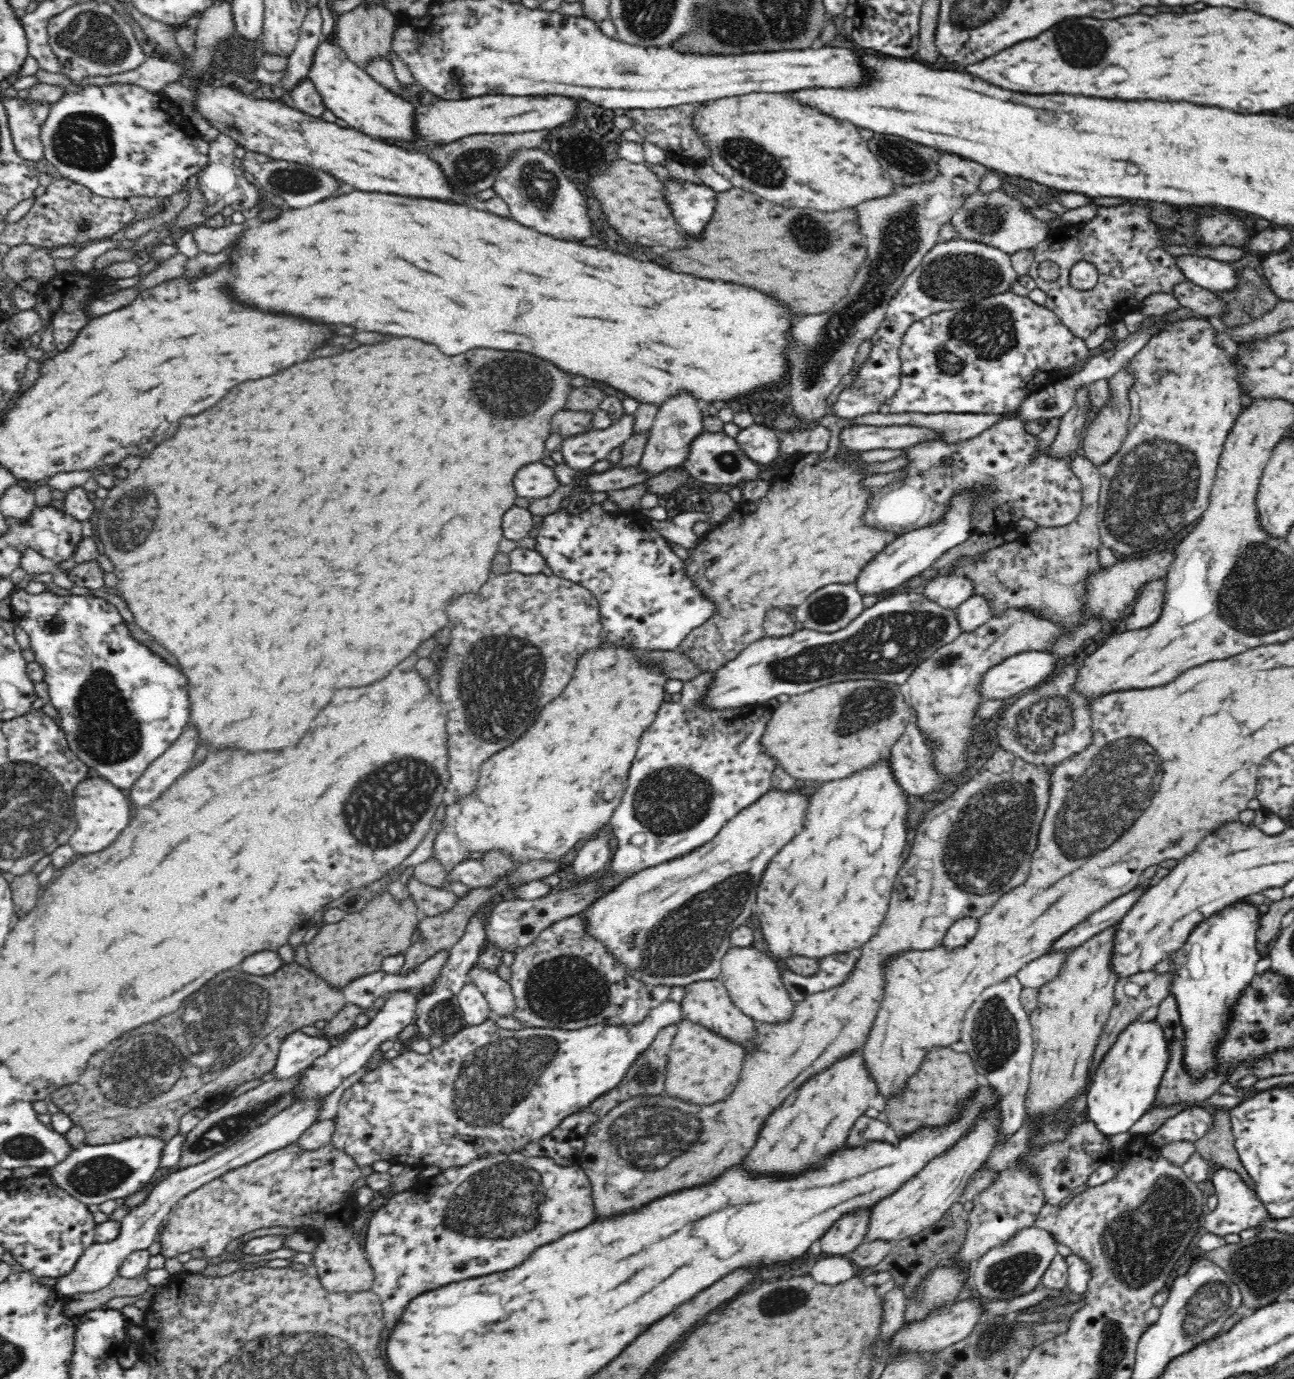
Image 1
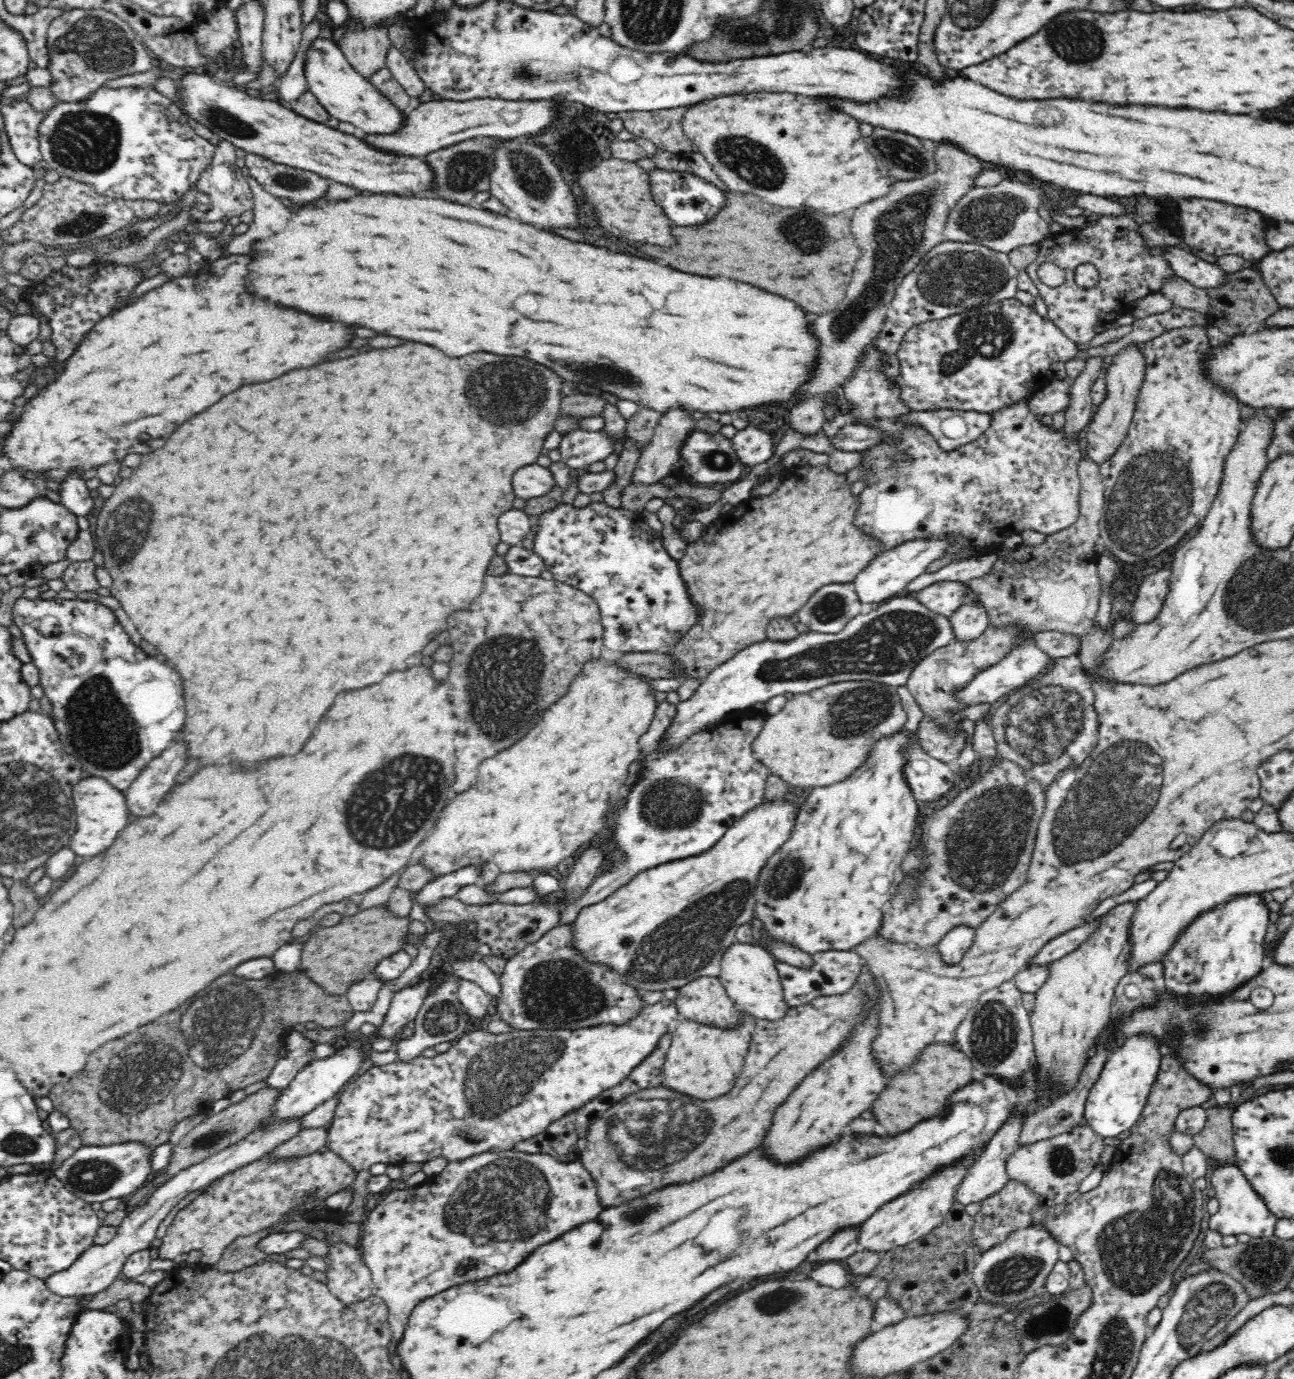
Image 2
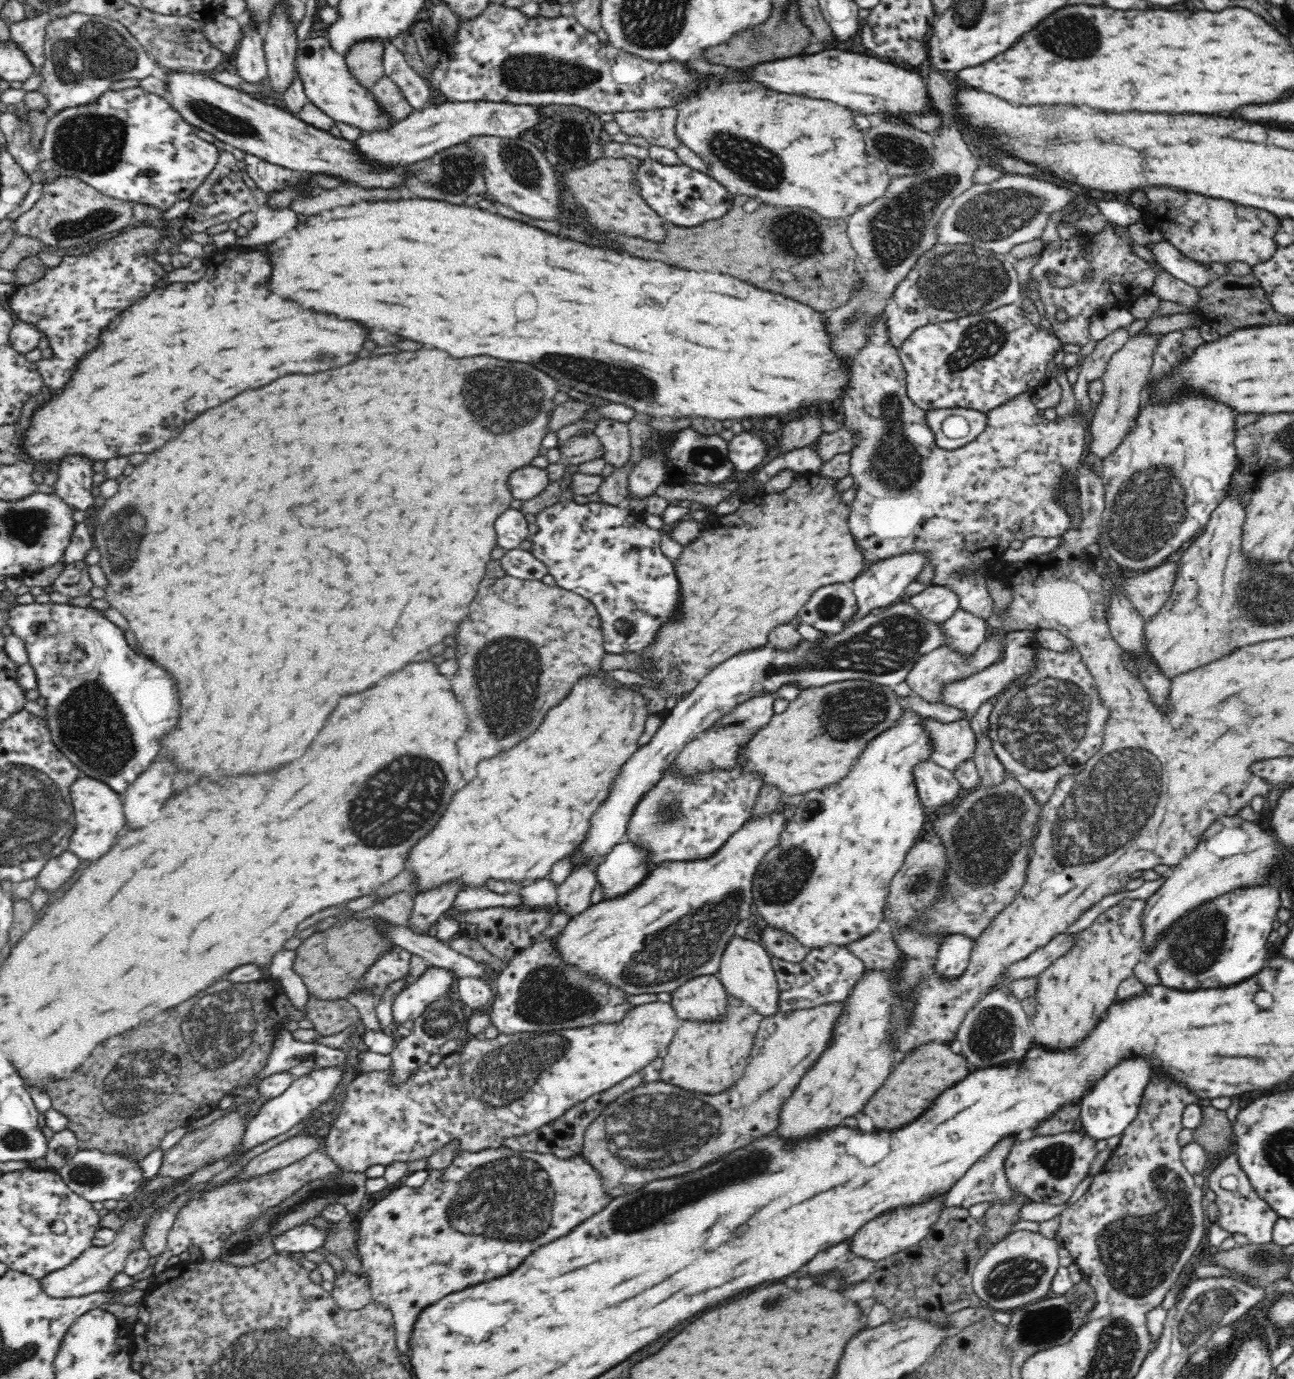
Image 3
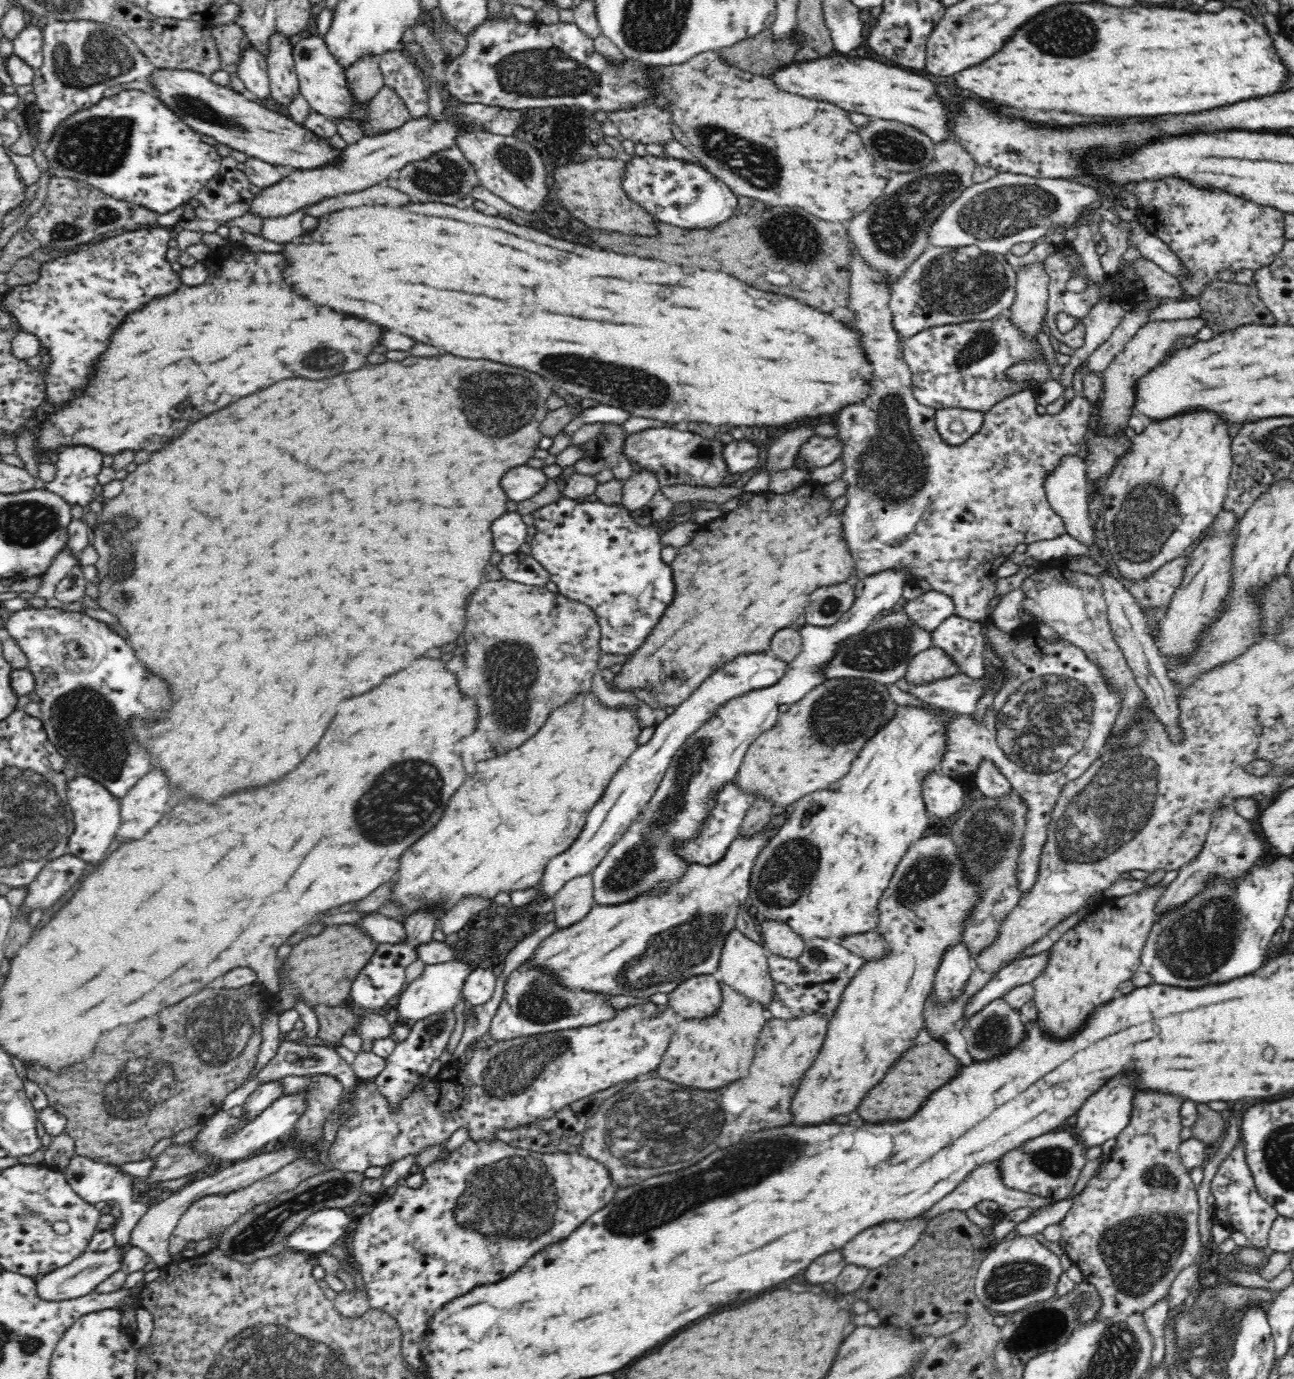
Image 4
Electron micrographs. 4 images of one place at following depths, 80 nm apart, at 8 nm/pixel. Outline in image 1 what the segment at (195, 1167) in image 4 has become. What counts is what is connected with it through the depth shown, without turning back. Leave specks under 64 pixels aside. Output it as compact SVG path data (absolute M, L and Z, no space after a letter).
M298 1074L289 1079L272 1079L261 1083L259 1086L248 1090L235 1099L227 1098L225 1103L215 1107L212 1112L200 1120L198 1124L186 1134L186 1139L181 1148L179 1161L172 1166L173 1171L200 1164L210 1156L230 1148L238 1140L242 1140L254 1128L266 1124L275 1114L282 1112L292 1104L292 1092L298 1084Z

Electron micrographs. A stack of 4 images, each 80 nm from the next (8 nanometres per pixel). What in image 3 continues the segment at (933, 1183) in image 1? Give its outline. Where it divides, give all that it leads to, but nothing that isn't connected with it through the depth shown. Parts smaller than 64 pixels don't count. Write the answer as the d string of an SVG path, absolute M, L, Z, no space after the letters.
M944 1195L930 1199L917 1207L904 1207L896 1212L887 1212L878 1216L866 1224L864 1228L860 1228L853 1238L848 1242L850 1251L854 1254L854 1258L862 1258L870 1261L884 1260L887 1256L894 1255L896 1252L906 1251L914 1244L918 1244L931 1231L932 1226L936 1224L938 1216L942 1209L942 1200Z

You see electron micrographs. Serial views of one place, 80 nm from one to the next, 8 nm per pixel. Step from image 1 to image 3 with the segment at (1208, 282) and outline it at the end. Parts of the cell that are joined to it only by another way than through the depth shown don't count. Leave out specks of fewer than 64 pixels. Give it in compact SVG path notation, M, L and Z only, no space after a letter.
M1158 240L1144 245L1153 254L1153 261L1172 276L1197 288L1202 288L1210 282L1208 269L1204 265L1188 259L1168 241Z

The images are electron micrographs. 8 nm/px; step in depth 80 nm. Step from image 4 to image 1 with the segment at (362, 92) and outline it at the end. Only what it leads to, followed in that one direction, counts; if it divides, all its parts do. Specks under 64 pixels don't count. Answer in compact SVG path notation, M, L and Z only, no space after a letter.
M358 5L353 11L335 18L334 34L336 45L342 48L352 63L364 69L376 59L386 57L392 52L395 15L384 7L364 7Z

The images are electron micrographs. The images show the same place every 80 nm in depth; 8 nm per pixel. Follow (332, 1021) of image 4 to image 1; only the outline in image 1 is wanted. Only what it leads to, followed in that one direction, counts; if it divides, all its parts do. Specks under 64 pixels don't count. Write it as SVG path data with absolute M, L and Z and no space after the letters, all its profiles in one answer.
M292 963L282 965L276 972L261 977L248 975L236 966L236 968L228 970L228 972L222 972L214 980L210 980L204 988L200 988L200 992L194 992L184 1002L184 1008L182 1010L176 1010L170 1016L164 1016L164 1018L156 1020L156 1024L144 1024L142 1028L136 1028L134 1032L128 1032L128 1036L120 1036L120 1040L112 1040L112 1044L108 1044L108 1048L104 1048L104 1052L100 1052L100 1056L96 1056L96 1068L88 1068L88 1072L84 1072L84 1076L80 1076L80 1080L76 1080L75 1083L57 1088L50 1094L48 1100L53 1102L60 1111L66 1113L72 1119L74 1125L78 1125L84 1129L84 1132L86 1132L85 1145L113 1144L144 1136L158 1138L168 1143L168 1140L177 1134L180 1118L184 1114L195 1108L208 1110L210 1106L216 1107L217 1105L221 1105L221 1102L227 1100L236 1086L240 1086L240 1084L251 1080L260 1080L276 1066L281 1042L289 1034L298 1031L302 1026L313 1025L316 1020L324 1020L327 1023L342 1008L346 1008L346 1006L348 1006L348 1003L343 990L330 987L326 981L320 979L317 974L312 973L312 971L301 964Z

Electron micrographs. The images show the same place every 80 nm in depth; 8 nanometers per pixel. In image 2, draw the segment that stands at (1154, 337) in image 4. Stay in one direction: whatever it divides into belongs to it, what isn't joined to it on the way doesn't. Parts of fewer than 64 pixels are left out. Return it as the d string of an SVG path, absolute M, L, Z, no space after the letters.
M1140 343L1126 344L1112 356L1112 362L1104 374L1106 397L1098 405L1098 410L1093 415L1090 425L1084 429L1087 459L1101 465L1110 456L1113 456L1123 444L1130 424L1132 424L1140 389L1142 390L1142 384L1144 384L1146 367L1147 362L1145 362L1145 354Z

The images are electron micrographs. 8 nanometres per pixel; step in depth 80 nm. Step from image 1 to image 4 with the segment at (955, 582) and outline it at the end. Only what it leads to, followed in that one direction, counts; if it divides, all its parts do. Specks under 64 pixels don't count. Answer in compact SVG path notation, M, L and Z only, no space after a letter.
M929 591L912 601L903 602L901 610L908 615L910 624L931 633L949 616L954 615L954 603L944 593Z

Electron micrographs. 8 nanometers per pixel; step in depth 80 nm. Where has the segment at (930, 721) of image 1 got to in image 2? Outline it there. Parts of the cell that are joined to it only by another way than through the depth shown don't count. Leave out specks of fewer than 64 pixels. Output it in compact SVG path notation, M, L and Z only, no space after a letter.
M994 625L989 627L976 639L971 641L952 640L950 644L937 648L934 652L925 656L925 658L916 665L909 674L907 687L920 705L924 714L933 718L934 722L943 724L952 732L961 721L952 717L948 712L962 710L964 705L956 701L956 690L964 688L972 677L979 672L994 666L1001 662L1014 648L1016 644L1016 634L1027 633L1027 630L1018 629L1018 627L996 628Z

